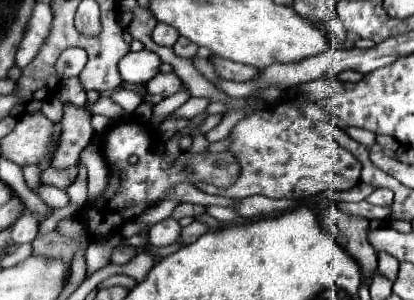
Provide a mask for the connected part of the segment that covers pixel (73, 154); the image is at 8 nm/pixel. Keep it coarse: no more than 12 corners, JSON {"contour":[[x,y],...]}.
{"contour":[[64,104],[62,136],[52,166],[78,166],[94,136],[90,112]]}

